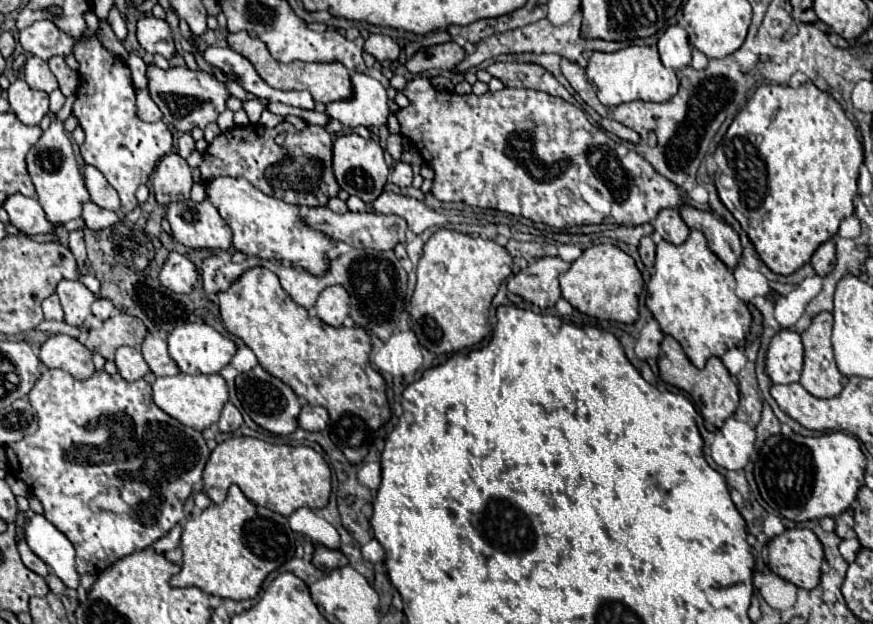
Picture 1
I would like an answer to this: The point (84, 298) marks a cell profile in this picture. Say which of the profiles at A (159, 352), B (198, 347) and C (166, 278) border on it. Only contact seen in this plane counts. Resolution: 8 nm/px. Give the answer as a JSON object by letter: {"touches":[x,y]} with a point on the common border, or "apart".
{"A":"apart","B":"apart","C":"apart"}

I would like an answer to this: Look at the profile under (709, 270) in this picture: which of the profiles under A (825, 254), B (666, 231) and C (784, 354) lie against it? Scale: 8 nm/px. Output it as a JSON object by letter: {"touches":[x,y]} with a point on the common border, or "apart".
{"A":"apart","B":{"touches":[672,242]},"C":"apart"}

